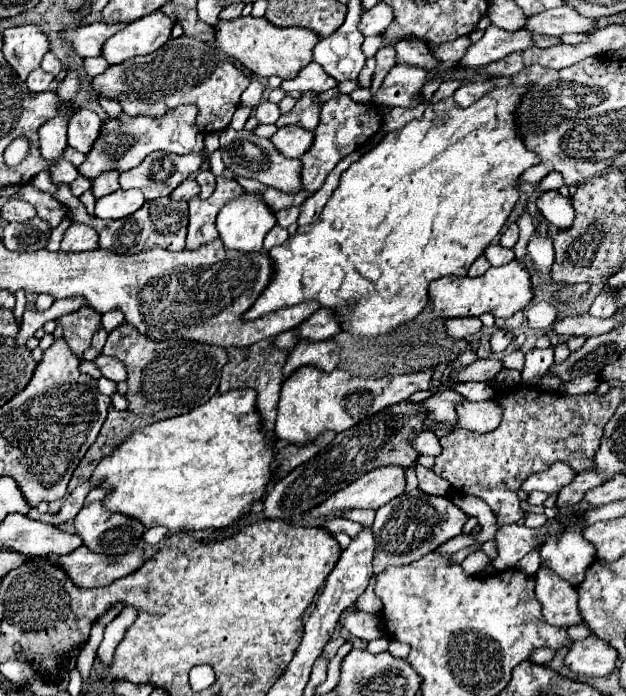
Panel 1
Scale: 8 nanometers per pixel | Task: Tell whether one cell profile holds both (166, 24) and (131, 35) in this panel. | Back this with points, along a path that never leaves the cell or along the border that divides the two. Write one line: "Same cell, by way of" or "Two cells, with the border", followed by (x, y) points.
Same cell, by way of (147, 35)

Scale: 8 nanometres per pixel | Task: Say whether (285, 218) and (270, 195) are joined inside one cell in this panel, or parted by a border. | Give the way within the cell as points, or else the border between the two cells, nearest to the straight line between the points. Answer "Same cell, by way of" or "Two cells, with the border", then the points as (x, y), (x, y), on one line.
Two cells, with the border (275, 213), (283, 209), (291, 208), (292, 206), (301, 205)

